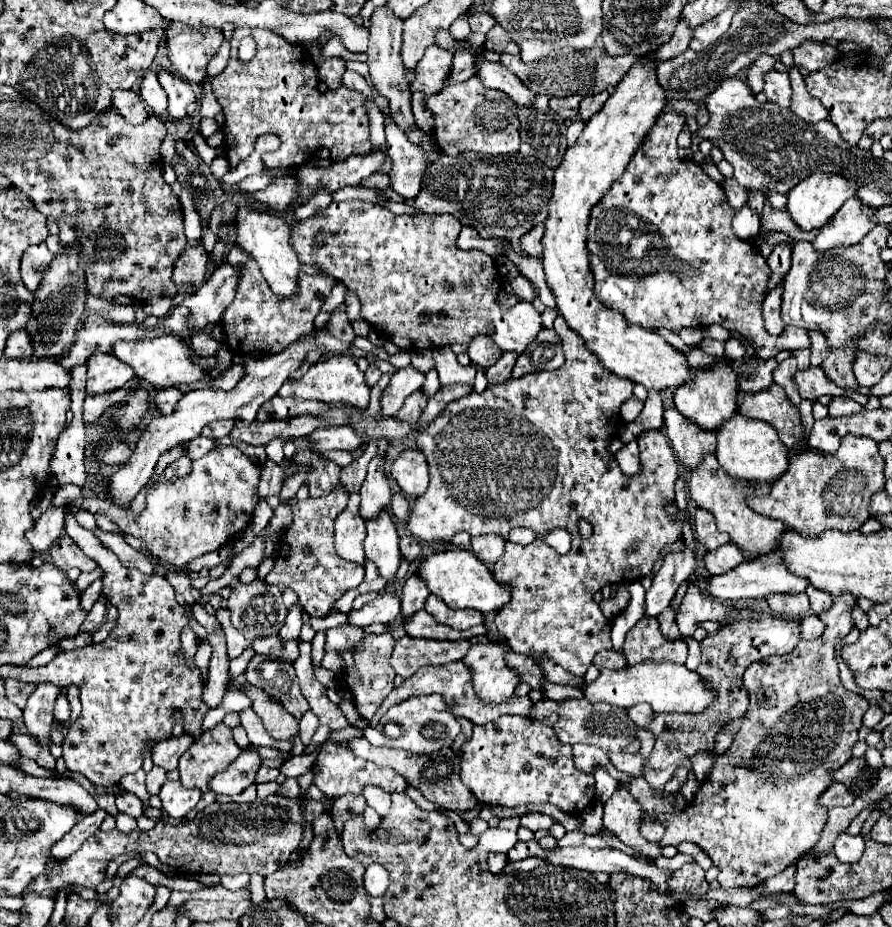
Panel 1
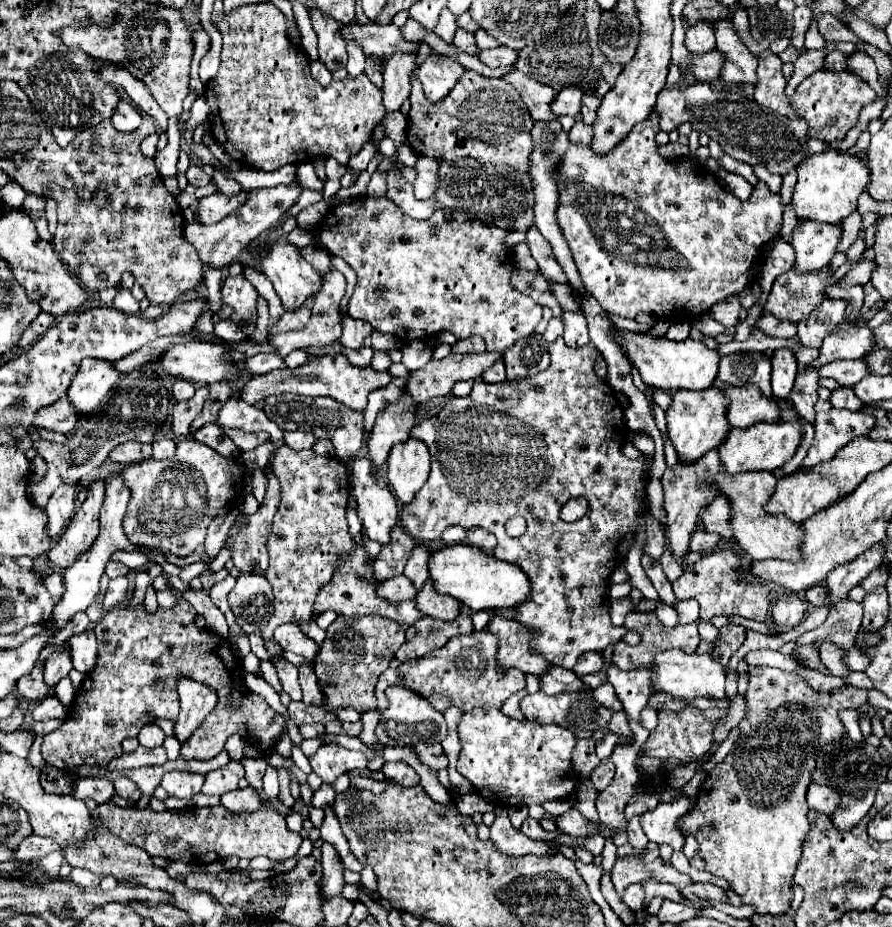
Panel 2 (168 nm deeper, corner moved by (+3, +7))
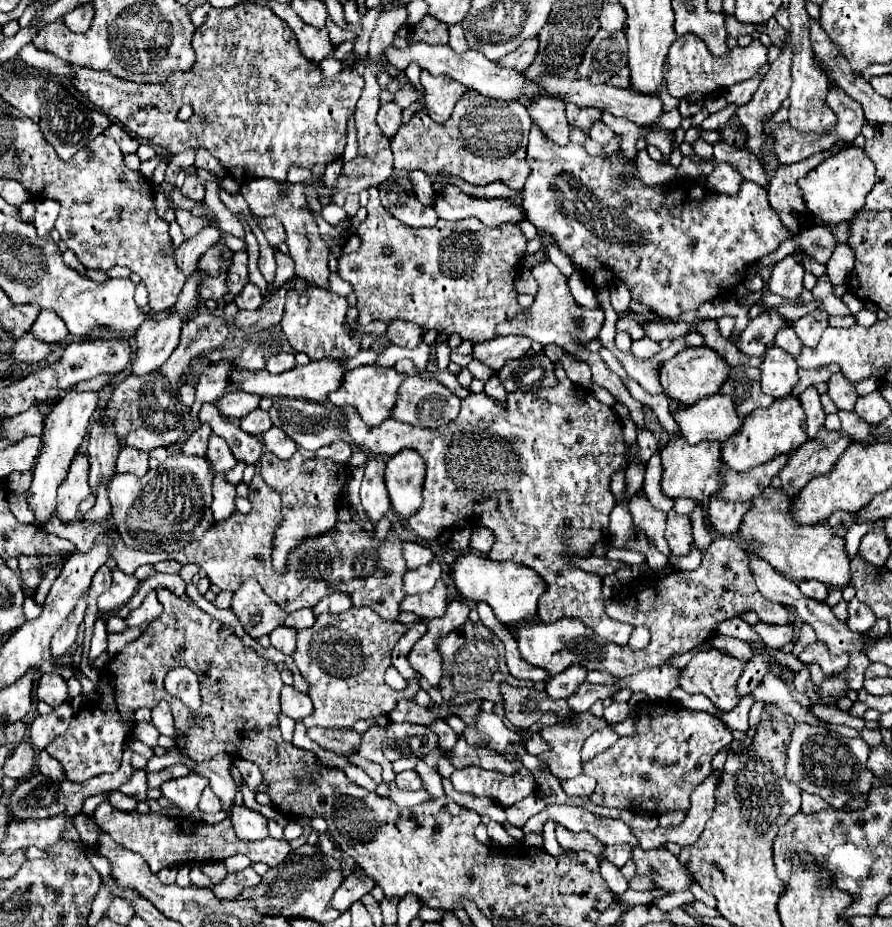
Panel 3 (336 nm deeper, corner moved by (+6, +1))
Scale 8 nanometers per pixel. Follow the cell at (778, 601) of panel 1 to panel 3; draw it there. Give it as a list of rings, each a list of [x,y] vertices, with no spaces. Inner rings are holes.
[[[758,622],[754,628],[756,628],[756,634],[760,636],[760,640],[770,648],[782,648],[784,644],[788,644],[794,638],[794,628],[790,624],[776,626],[776,624]]]

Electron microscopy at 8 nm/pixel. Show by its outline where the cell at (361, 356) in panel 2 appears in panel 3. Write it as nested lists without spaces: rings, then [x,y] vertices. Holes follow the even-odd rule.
[[[308,288],[306,292],[310,296],[310,302],[306,306],[298,304],[300,294],[296,290],[288,292],[288,296],[286,296],[286,308],[284,308],[280,326],[282,326],[286,342],[292,346],[292,350],[306,352],[310,356],[310,360],[322,360],[324,356],[346,356],[346,358],[356,356],[362,348],[360,348],[360,338],[350,334],[344,324],[344,316],[348,310],[346,298],[332,294],[330,290]]]

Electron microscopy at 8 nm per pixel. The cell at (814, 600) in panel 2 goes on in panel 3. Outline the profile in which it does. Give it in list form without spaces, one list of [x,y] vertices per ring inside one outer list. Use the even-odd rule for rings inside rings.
[[[804,580],[804,582],[798,584],[798,588],[800,588],[800,592],[804,596],[814,598],[814,600],[820,600],[820,602],[824,602],[826,596],[828,596],[828,588],[824,584],[816,582],[816,580]]]

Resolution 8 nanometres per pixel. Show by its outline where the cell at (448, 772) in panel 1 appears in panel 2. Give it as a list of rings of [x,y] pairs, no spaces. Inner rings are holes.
[[[413,744],[413,752],[433,772],[439,772],[441,768],[447,768],[447,756],[445,756],[441,744]]]

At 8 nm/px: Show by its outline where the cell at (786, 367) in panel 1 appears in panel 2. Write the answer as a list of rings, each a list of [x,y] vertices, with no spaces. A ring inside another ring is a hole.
[[[789,348],[783,350],[775,350],[773,358],[771,358],[771,384],[773,384],[773,396],[787,400],[793,388],[793,380],[797,374],[797,362],[795,362],[795,354]]]

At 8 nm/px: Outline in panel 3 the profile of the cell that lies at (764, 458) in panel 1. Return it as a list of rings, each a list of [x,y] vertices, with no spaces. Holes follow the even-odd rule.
[[[794,396],[778,398],[770,408],[756,408],[752,416],[744,418],[742,428],[734,436],[722,442],[722,460],[728,464],[730,470],[746,472],[780,454],[790,454],[808,440],[804,432],[804,424],[806,424],[806,416],[800,406],[800,400]]]

